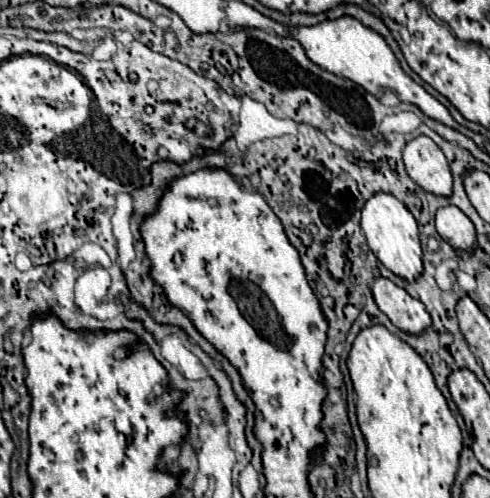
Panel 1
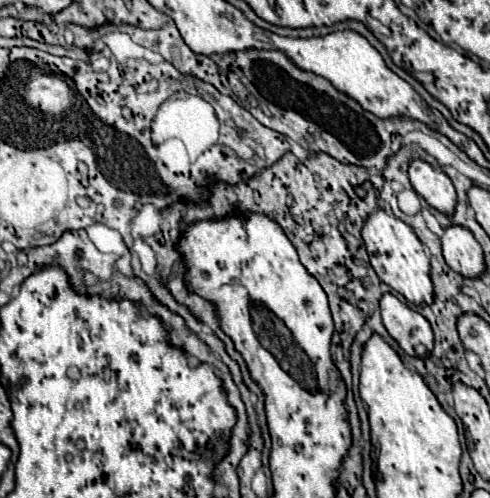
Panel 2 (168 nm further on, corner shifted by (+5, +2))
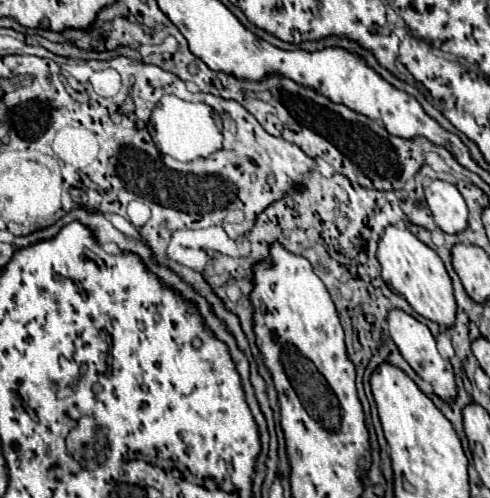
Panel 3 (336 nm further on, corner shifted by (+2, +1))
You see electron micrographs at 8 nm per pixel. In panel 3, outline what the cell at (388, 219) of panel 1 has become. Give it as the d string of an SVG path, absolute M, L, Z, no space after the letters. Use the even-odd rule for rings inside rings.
M389 225L377 245L377 259L381 263L381 277L389 285L389 289L409 301L409 305L439 325L447 325L453 321L457 305L453 301L451 279L443 267L441 257L429 249L423 241L419 241L409 229L399 225Z

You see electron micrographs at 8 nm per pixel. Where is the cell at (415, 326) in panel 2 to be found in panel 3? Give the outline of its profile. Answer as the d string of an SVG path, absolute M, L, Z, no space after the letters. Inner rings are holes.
M391 309L389 315L387 315L387 333L389 337L393 339L393 343L397 345L397 349L401 351L401 355L405 357L405 361L417 371L417 375L425 381L429 381L433 385L433 391L439 395L439 397L445 397L445 401L451 401L457 393L457 387L455 387L455 377L453 377L453 367L449 365L447 359L443 359L435 347L435 337L431 335L429 327L419 323L415 317L407 315L405 311L401 309Z

